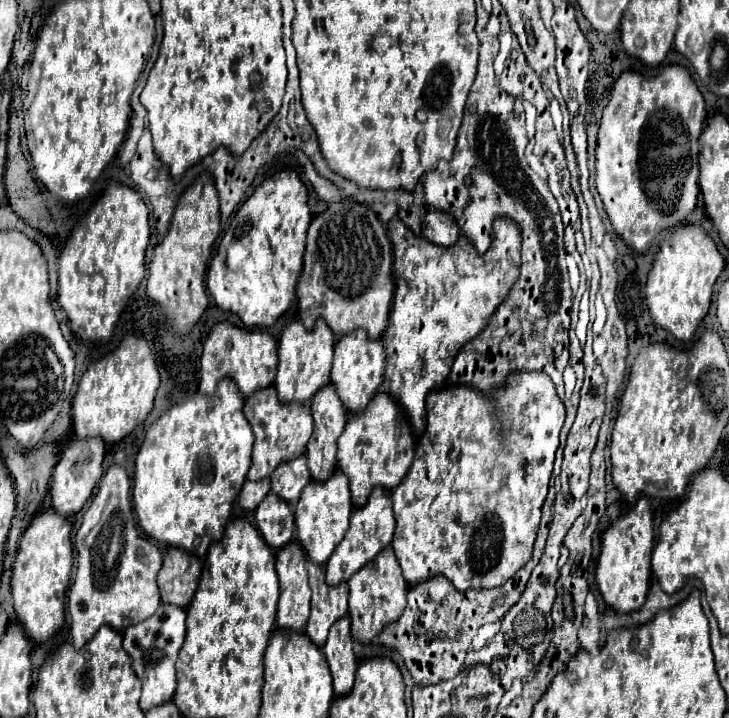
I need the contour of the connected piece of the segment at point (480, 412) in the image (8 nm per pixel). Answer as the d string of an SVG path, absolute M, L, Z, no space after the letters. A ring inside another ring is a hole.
M516 373L510 375L510 383L500 389L500 393L494 395L482 395L474 387L460 387L460 385L448 385L440 391L432 391L426 399L426 413L428 413L428 423L426 431L418 441L416 447L416 457L414 463L404 477L404 481L392 491L392 507L394 507L394 517L396 517L396 531L390 547L396 553L396 559L402 567L404 579L410 585L418 585L428 581L430 577L444 575L448 581L458 591L466 589L490 589L490 587L500 587L500 583L506 583L530 557L532 557L532 547L536 541L538 533L538 523L540 523L540 511L548 493L548 481L552 475L552 465L554 465L554 453L558 449L558 433L564 423L564 405L558 401L554 383L548 375L544 373Z

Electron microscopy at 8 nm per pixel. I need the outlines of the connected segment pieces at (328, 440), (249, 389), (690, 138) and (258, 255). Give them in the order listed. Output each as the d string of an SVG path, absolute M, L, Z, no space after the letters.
M332 385L320 389L310 407L314 417L314 433L308 441L306 461L312 479L326 481L336 471L336 441L348 421L348 409L340 403Z
M218 323L204 343L202 353L202 367L200 367L200 393L212 395L216 383L220 379L230 377L236 381L240 393L244 397L254 395L260 389L266 389L274 383L278 367L276 357L276 339L270 333L246 333L244 329L232 325L232 323Z
M668 65L664 67L654 79L644 79L642 73L634 73L634 71L626 71L620 75L620 79L616 81L614 85L614 91L612 91L612 97L610 97L610 103L606 105L604 109L604 115L602 115L602 121L600 121L600 131L598 131L598 147L596 147L596 191L604 203L604 211L616 231L618 237L622 237L622 241L632 247L636 253L646 253L650 249L650 245L654 243L654 237L670 227L676 227L680 223L684 223L688 219L688 215L696 209L696 203L698 203L698 193L700 193L700 187L698 187L698 137L704 129L704 121L706 121L706 105L704 105L704 97L702 93L698 91L694 79L690 77L688 69L680 67L680 65Z
M284 169L258 185L256 191L230 219L228 231L226 235L222 235L218 253L210 263L208 291L214 297L216 305L224 311L238 315L246 327L272 327L296 299L296 285L302 277L306 231L310 221L312 217L308 209L308 193L296 171Z

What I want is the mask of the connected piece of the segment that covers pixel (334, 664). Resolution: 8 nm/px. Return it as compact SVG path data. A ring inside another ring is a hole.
M338 619L328 635L326 645L322 647L324 657L330 665L330 673L334 679L334 693L336 697L344 697L352 691L354 675L358 669L356 655L352 651L352 637L350 637L350 619Z

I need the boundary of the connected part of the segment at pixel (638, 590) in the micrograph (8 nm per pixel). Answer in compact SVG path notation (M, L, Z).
M638 499L630 511L620 515L602 537L602 553L596 567L596 583L608 607L618 613L632 613L644 605L652 583L650 557L654 549L654 523L648 499Z

